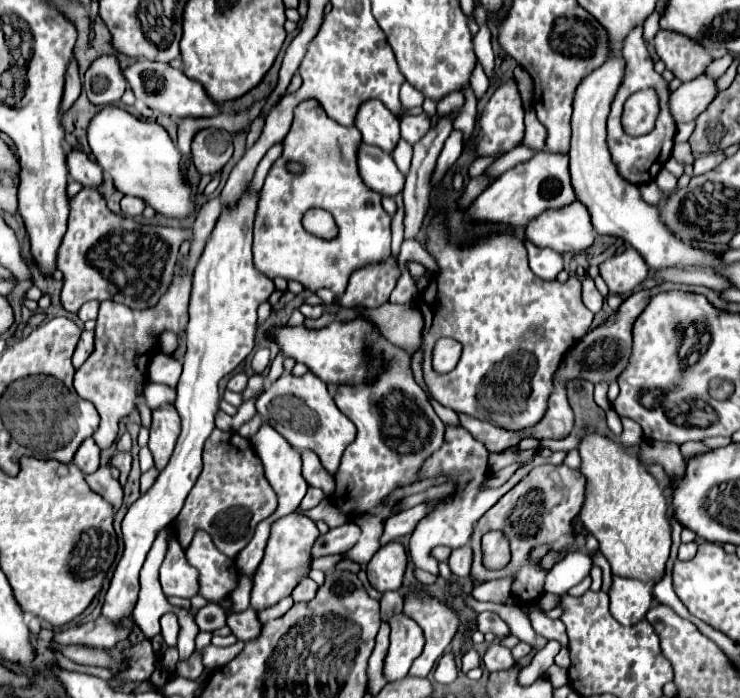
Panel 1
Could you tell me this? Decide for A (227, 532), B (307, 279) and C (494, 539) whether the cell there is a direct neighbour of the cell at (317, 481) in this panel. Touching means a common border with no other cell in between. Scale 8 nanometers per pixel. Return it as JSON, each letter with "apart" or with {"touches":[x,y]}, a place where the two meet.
{"A":"apart","B":"apart","C":"apart"}

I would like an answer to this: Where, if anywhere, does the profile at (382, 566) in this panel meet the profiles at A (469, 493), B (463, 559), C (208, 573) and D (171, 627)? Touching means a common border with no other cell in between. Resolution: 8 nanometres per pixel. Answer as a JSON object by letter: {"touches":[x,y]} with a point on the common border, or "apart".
{"A":{"touches":[407,553]},"B":"apart","C":"apart","D":"apart"}

